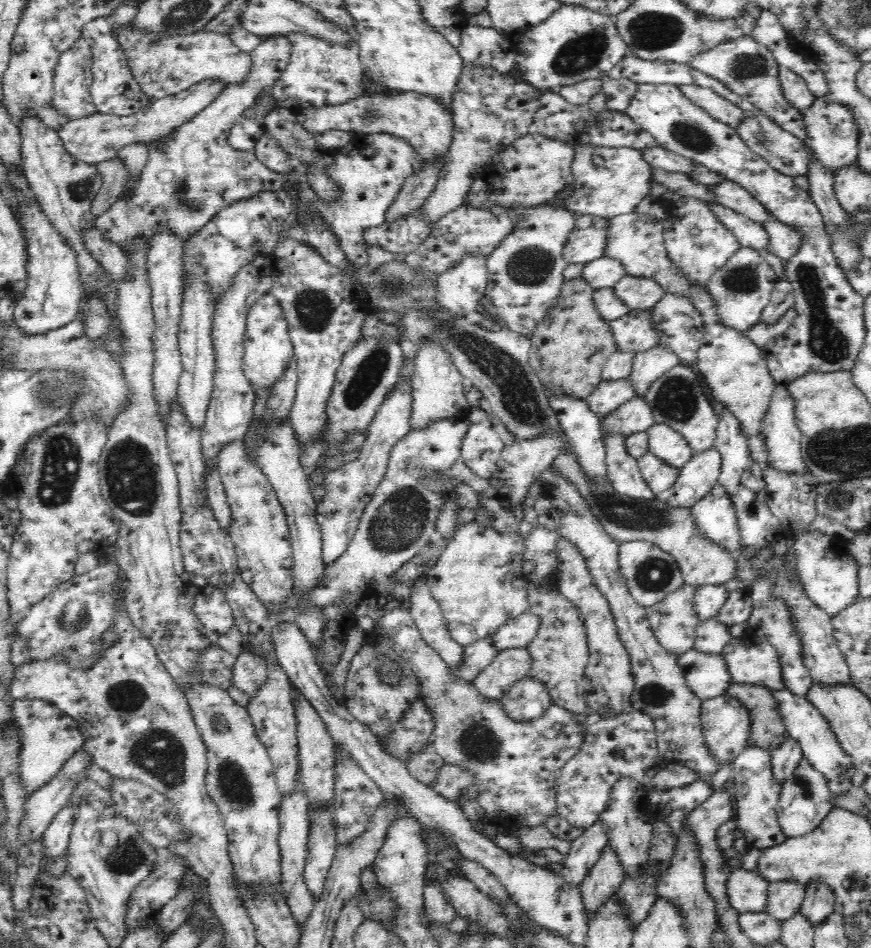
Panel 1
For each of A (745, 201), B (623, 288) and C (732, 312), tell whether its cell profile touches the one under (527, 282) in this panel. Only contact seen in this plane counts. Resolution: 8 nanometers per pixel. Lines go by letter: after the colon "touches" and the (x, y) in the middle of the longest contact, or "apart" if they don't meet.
A: apart
B: apart
C: apart

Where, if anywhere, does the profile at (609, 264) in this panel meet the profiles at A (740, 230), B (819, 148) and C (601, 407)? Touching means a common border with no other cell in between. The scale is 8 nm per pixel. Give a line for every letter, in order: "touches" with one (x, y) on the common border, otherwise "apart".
A: apart
B: apart
C: apart

